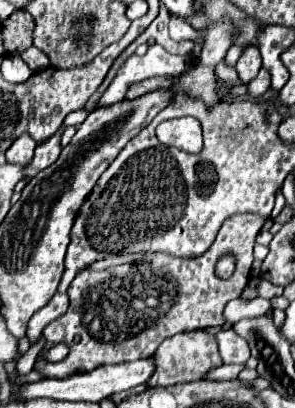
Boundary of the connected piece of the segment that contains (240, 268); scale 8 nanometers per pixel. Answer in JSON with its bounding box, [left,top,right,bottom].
[35,213,267,377]

